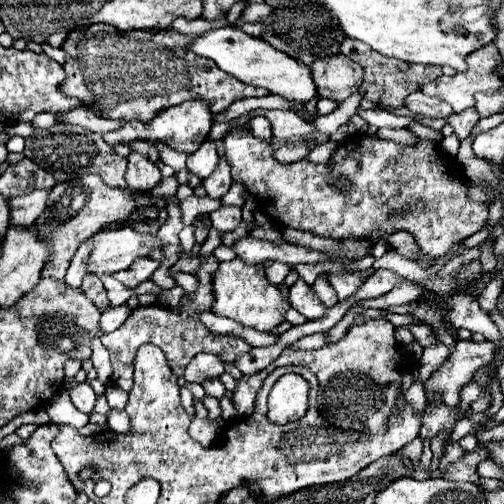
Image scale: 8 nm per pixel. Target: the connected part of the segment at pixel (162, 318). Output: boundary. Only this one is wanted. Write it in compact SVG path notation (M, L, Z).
M210 256L206 260L206 264L196 272L196 278L200 280L200 286L194 294L184 294L186 298L190 298L194 302L192 308L160 308L160 306L138 306L136 310L132 310L130 318L126 318L126 322L112 334L104 334L102 336L102 344L106 346L106 350L110 352L110 360L112 360L112 380L116 386L120 386L122 390L129 392L132 388L132 372L134 372L134 356L138 352L138 348L142 344L154 344L160 346L160 350L166 354L166 360L172 368L172 372L176 376L184 374L184 368L190 364L190 360L200 354L200 352L212 352L212 354L224 354L226 362L234 362L234 358L242 352L248 352L250 346L236 338L236 336L218 336L212 334L198 318L196 312L202 310L210 310L210 272L218 266L218 260L214 256Z

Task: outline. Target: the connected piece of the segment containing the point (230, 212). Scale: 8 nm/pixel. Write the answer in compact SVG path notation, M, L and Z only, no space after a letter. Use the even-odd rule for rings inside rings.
M222 206L222 208L214 210L214 212L210 212L210 220L212 220L212 226L216 226L222 232L234 230L242 220L242 208L238 208L238 206Z

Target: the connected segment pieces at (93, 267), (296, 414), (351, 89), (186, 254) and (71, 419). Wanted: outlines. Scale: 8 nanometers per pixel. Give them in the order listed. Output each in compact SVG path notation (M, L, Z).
M132 226L118 230L102 230L92 238L92 254L88 272L92 274L114 274L130 268L136 258L148 258L152 248L162 248L156 232L144 234Z
M284 374L270 390L268 420L272 424L288 424L300 420L308 410L308 382L298 374Z
M342 54L316 58L308 68L320 98L344 102L362 86L364 70Z
M194 225L185 226L179 233L183 252L180 254L180 259L188 259L192 257L192 247L195 244Z
M60 390L46 406L46 412L50 416L52 424L68 424L74 428L82 428L88 422L86 414L80 414L74 404L70 402L70 396L66 390Z

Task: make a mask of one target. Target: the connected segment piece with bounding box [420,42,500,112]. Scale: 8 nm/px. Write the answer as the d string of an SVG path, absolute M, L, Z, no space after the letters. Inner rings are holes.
M490 42L466 56L466 72L456 72L454 76L442 74L438 82L422 84L420 90L428 96L448 102L454 112L472 108L476 92L494 92L494 88L498 88L498 76L494 76L494 64L498 64L498 56L498 48Z

